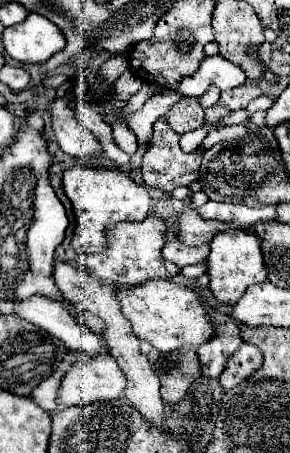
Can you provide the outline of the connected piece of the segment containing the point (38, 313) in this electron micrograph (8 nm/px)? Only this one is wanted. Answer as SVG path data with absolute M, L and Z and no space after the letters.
M34 295L32 299L16 301L16 313L36 327L50 331L68 347L84 351L90 357L108 353L108 349L104 347L104 339L88 327L80 325L78 319L72 317L62 303L56 303L42 295Z

